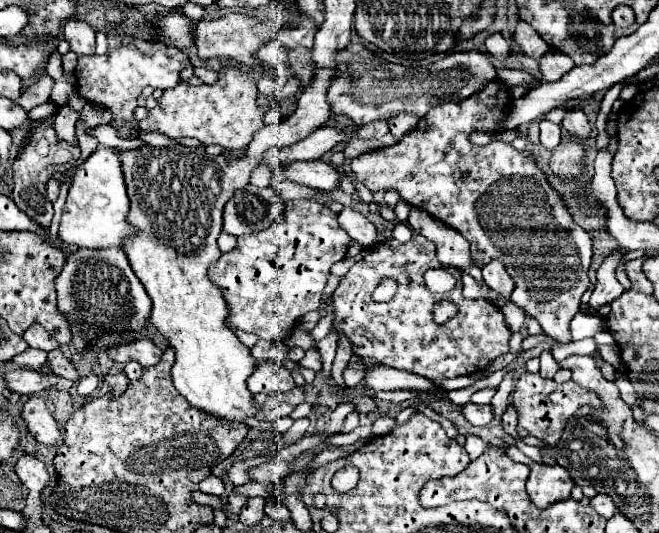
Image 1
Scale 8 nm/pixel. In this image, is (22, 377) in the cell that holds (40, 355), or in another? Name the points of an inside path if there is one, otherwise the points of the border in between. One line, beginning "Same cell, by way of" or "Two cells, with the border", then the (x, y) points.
Two cells, with the border (13, 366), (29, 368), (30, 370), (36, 370), (37, 372), (43, 374), (49, 372)

